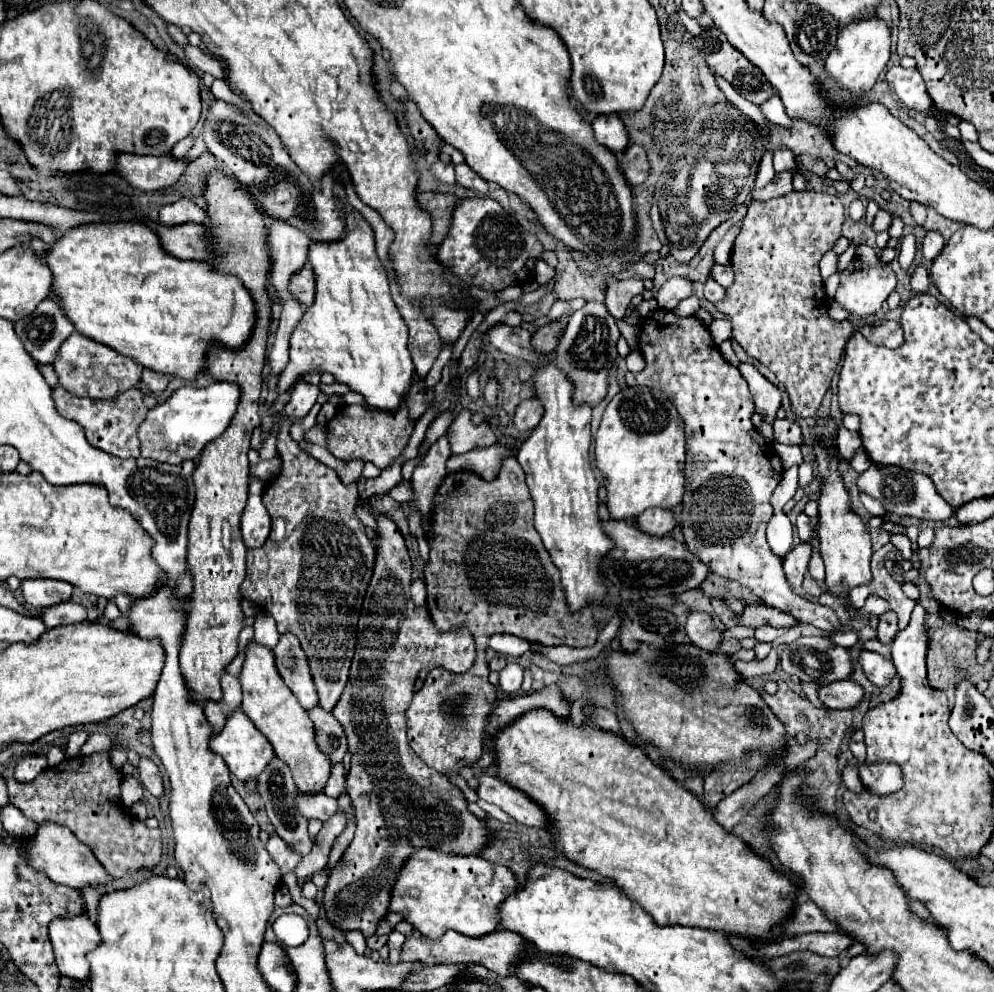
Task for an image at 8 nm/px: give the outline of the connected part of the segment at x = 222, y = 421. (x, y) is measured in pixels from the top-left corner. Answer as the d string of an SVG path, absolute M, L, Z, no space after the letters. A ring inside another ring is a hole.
M215 382L207 388L185 386L175 390L165 402L153 406L143 424L137 428L137 438L141 442L141 456L153 458L157 462L181 464L199 456L203 446L217 436L221 436L231 422L239 402L239 388L227 382Z

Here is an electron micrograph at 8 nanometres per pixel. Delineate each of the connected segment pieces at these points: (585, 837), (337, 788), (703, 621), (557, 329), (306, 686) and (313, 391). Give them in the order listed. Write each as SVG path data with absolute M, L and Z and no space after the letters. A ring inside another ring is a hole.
M533 708L529 712L525 712L523 716L515 718L509 726L501 728L493 738L493 766L497 768L497 778L503 780L505 784L521 790L523 794L527 794L547 816L547 832L553 840L553 846L557 852L565 854L569 860L577 862L579 866L585 866L589 870L595 870L599 874L603 874L605 878L613 880L625 894L629 900L637 900L637 904L641 904L645 908L647 914L653 916L653 920L659 926L667 926L667 924L679 924L679 926L693 926L693 928L707 928L707 930L719 930L725 934L735 934L735 936L743 936L743 938L761 938L761 940L773 940L769 936L771 926L775 926L777 922L781 922L795 906L795 884L775 872L771 868L771 864L763 858L759 858L757 854L753 854L747 844L739 838L733 836L729 832L725 832L713 818L711 810L707 810L703 806L701 800L697 800L697 796L693 796L683 784L677 784L677 780L667 772L661 770L647 754L643 748L627 742L623 736L595 728L591 724L583 724L583 726L575 726L569 718L559 718L555 716L551 710L547 708Z
M339 762L339 764L333 766L333 772L331 772L331 778L329 778L329 784L325 786L323 792L325 792L327 796L333 796L333 798L341 796L341 794L345 792L343 778L345 778L345 768L343 768L343 764Z
M691 612L687 618L685 632L693 644L705 648L707 652L717 650L723 636L723 632L715 626L713 616L707 612Z
M561 316L557 322L549 324L549 326L541 326L533 336L531 336L531 346L533 346L533 354L547 354L551 350L555 350L557 340L563 332L567 324L567 316Z
M283 634L279 638L279 644L273 648L273 654L279 674L283 676L291 692L297 696L299 704L303 708L317 706L317 692L313 688L313 678L307 666L307 658L299 646L297 636Z
M297 380L297 384L293 384L291 388L291 398L285 404L285 416L289 416L291 422L303 418L317 402L317 394L319 394L319 386L307 384L305 380Z

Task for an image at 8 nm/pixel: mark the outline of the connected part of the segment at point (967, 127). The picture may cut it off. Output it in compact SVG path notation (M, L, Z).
M959 122L959 130L961 130L961 140L963 142L977 142L977 130L975 130L973 124Z

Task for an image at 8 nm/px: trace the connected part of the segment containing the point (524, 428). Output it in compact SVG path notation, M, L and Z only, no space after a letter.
M529 398L523 400L517 410L515 410L515 418L513 418L513 426L519 432L529 432L533 430L541 420L541 404L537 404L537 400Z

